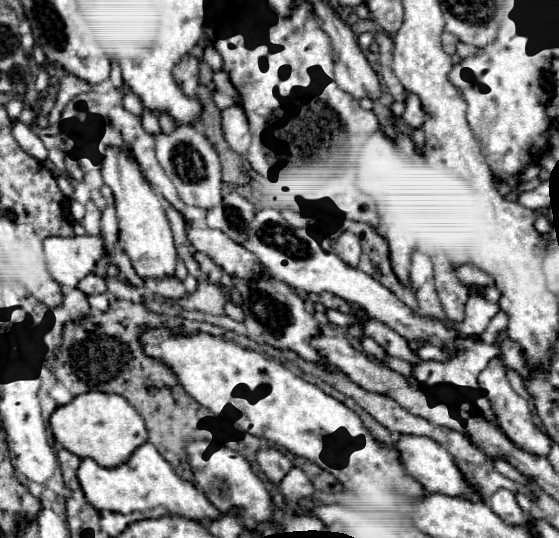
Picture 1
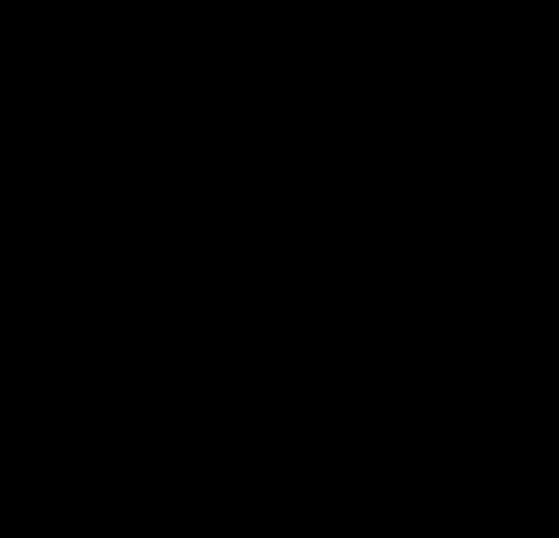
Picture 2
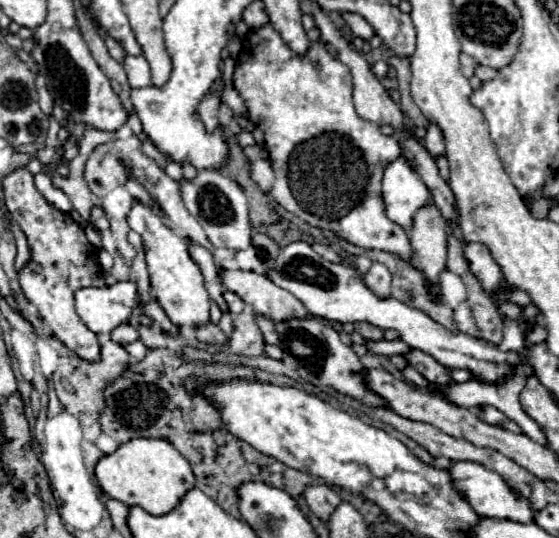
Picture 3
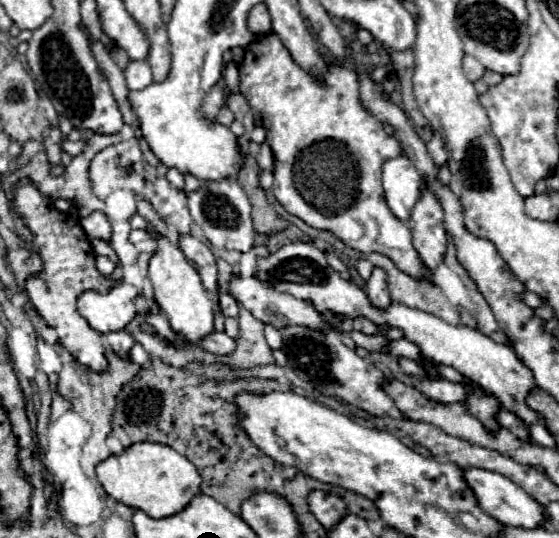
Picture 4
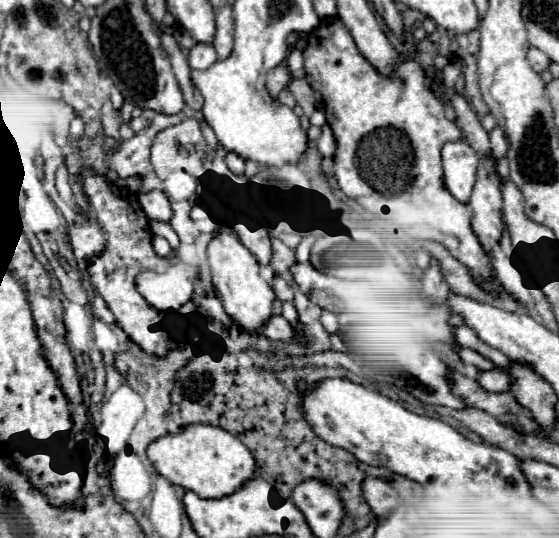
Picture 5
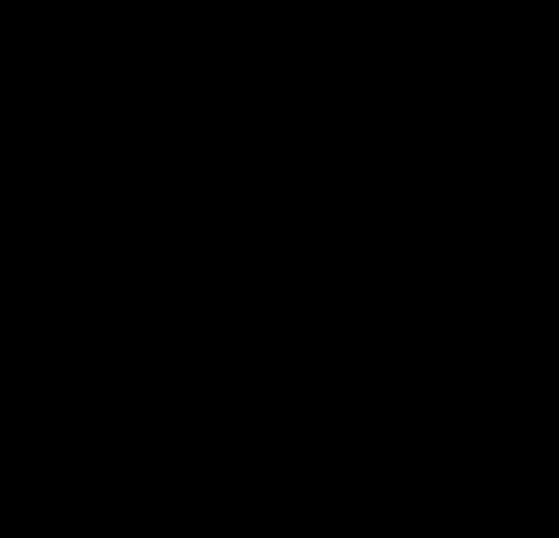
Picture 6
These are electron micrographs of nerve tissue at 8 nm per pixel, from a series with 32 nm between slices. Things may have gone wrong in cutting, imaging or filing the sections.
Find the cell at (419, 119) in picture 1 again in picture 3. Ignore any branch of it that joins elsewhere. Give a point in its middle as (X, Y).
(434, 141)

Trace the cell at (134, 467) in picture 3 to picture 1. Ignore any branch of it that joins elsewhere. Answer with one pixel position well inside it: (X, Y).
(105, 428)

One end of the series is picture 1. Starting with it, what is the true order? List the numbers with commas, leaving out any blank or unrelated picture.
1, 3, 4, 5

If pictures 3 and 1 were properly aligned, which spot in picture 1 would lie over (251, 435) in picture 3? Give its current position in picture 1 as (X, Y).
(209, 397)

